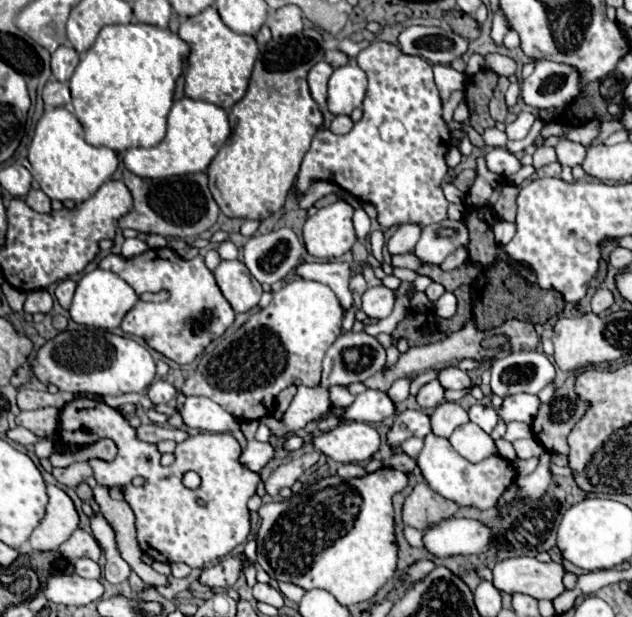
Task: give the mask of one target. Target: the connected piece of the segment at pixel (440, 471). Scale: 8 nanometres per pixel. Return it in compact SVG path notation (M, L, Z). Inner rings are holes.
M428 433L424 437L424 447L422 447L416 463L422 471L422 477L430 485L430 489L440 493L442 497L458 503L460 507L478 507L478 509L496 507L500 495L516 479L516 469L508 459L504 459L500 455L492 455L480 463L470 463L452 449L448 439L438 437L434 433Z

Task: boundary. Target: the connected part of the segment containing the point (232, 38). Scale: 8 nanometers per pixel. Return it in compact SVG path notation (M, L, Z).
M214 7L184 19L178 27L178 35L190 47L184 95L214 103L222 109L230 109L234 103L238 103L248 89L248 79L258 55L256 39L228 29Z

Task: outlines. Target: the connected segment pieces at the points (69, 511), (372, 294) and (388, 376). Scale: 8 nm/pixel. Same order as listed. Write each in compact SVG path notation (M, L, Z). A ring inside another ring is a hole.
M48 487L46 515L30 535L30 545L36 551L54 551L64 543L72 529L78 527L78 513L72 499L58 487Z
M384 285L372 287L362 293L362 311L366 313L368 319L380 321L392 313L394 301L396 301L396 293L392 289Z
M468 321L468 323L464 323L464 327L462 327L460 331L448 335L444 341L430 343L430 345L422 345L422 347L410 347L406 353L400 353L398 361L396 361L392 367L380 369L376 375L368 377L368 379L364 381L364 385L370 387L370 389L388 391L390 385L392 385L396 379L400 379L400 377L410 377L410 375L422 373L422 371L426 371L426 369L438 369L438 367L444 367L444 365L450 363L450 361L462 361L462 359L466 359L466 357L474 357L474 359L494 357L494 353L492 353L490 349L482 349L482 347L480 347L480 341L482 341L484 337L488 337L490 333L494 333L494 331L488 331L488 333L486 333L486 331L480 331L480 329L476 329L474 321Z

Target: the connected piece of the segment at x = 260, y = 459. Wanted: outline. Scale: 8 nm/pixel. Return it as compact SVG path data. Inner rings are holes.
M242 423L242 431L248 437L248 447L242 453L242 461L244 465L248 465L250 469L256 469L256 473L262 471L262 467L270 461L270 457L274 457L276 453L276 445L270 443L260 443L254 439L254 423Z

